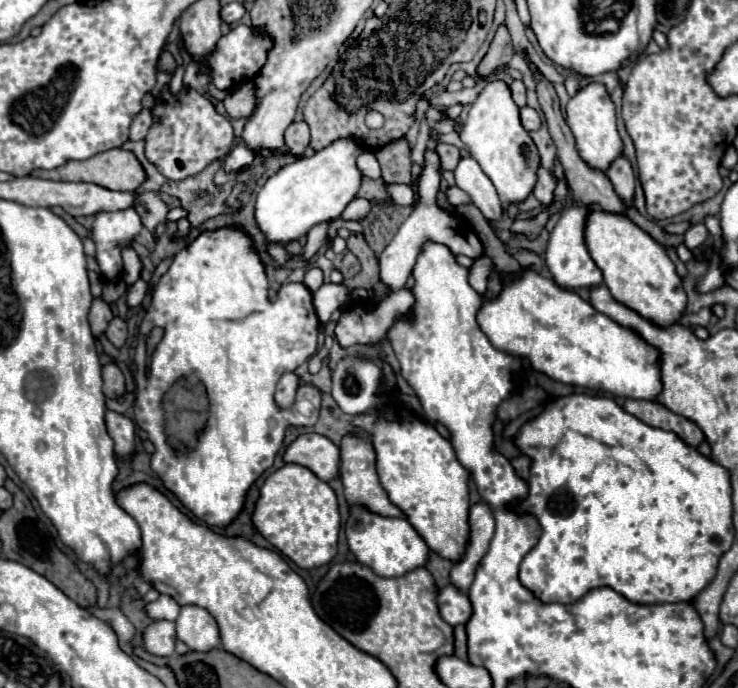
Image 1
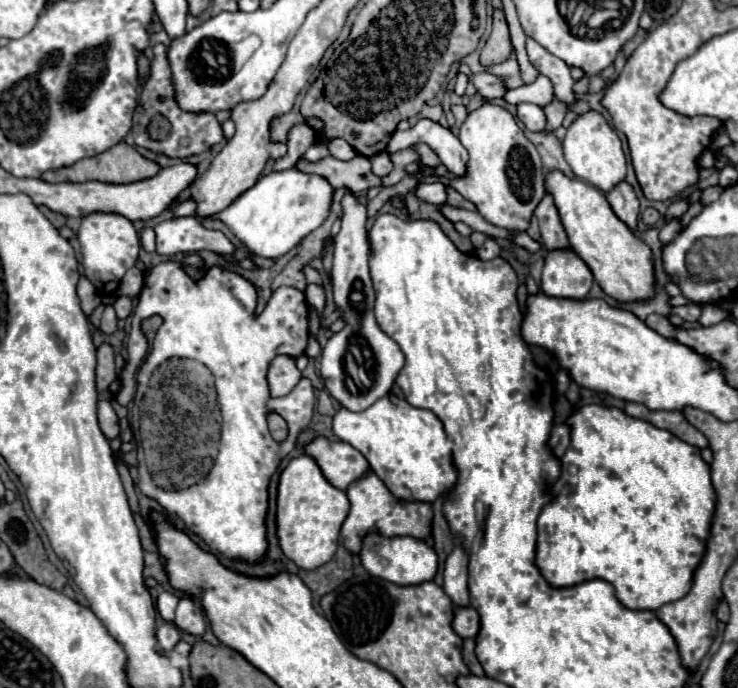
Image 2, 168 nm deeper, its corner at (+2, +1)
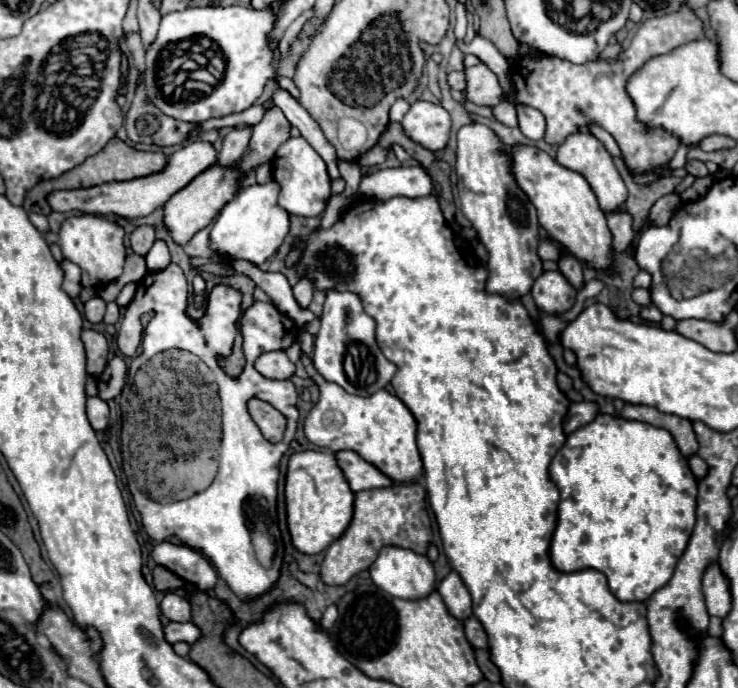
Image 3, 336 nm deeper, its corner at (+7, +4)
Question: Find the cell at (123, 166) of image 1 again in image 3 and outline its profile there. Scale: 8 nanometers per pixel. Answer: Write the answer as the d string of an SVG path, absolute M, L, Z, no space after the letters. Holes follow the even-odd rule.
M111 138L109 144L97 152L95 156L89 156L83 164L75 166L71 172L61 174L59 178L47 180L37 184L29 194L27 194L27 210L35 210L35 200L43 202L51 192L55 190L77 190L77 188L91 188L97 184L105 184L105 182L121 182L121 180L133 180L133 178L141 178L141 176L149 176L155 172L161 172L167 164L167 156L163 152L143 152L143 150L135 150L131 146L127 146L123 140L119 138Z

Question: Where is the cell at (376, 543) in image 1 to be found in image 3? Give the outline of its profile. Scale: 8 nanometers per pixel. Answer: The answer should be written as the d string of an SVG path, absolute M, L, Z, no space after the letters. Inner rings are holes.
M387 546L381 550L375 564L369 568L369 574L377 588L403 600L421 600L421 598L427 598L435 590L435 572L427 556L419 556L411 550L403 550L395 546Z

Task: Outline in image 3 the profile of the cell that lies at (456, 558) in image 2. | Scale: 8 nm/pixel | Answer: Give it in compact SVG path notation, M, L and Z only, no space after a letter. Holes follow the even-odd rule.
M451 572L449 576L445 576L445 580L439 584L437 592L441 594L449 614L457 620L467 620L471 618L471 594L465 588L465 584L461 582L457 572Z

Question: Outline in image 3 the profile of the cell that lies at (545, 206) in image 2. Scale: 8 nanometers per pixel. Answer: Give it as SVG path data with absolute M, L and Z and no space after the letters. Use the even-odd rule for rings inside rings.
M563 254L559 260L559 272L569 280L569 284L577 290L583 288L583 270L581 270L581 262L577 258L573 258L571 254Z

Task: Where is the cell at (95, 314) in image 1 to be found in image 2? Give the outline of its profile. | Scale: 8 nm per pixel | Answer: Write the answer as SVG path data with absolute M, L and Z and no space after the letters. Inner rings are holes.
M80 277L78 297L80 297L80 303L82 303L82 311L84 311L86 315L90 315L90 313L102 303L102 299L96 295L96 289L92 287L92 283L90 283L86 277Z

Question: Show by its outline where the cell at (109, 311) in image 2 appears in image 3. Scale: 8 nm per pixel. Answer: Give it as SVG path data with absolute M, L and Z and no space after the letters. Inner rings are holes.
M99 296L87 300L83 314L91 324L99 324L103 320L103 314L105 314L105 300L101 300Z

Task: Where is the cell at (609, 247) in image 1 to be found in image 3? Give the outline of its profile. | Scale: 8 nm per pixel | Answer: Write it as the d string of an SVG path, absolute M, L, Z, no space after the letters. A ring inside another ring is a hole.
M513 144L507 146L505 152L511 156L511 174L515 176L515 182L537 208L541 228L545 228L545 232L565 246L577 260L587 262L593 268L605 268L613 258L611 232L587 180L579 176L579 172L563 168L555 158L535 146Z

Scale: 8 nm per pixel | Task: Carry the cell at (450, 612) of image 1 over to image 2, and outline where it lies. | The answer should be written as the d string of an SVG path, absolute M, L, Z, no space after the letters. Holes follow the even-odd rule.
M454 607L452 613L452 629L462 637L476 637L480 629L480 617L474 607Z

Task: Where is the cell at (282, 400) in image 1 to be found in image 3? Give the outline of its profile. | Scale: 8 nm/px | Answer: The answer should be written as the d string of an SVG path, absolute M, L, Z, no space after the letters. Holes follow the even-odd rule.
M283 350L265 352L255 362L255 368L265 378L271 378L271 380L287 380L287 378L291 378L295 374L295 364L287 358L287 354Z

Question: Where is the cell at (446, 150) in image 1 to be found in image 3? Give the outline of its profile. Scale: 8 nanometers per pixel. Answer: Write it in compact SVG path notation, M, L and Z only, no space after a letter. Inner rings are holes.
M375 146L375 148L371 148L367 154L363 154L363 156L359 158L359 164L361 164L361 166L375 166L375 164L381 164L381 162L385 160L385 154L387 154L385 148Z

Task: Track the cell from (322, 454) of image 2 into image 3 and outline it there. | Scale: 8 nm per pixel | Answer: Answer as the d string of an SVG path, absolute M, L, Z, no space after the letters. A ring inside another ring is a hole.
M351 450L349 452L337 452L335 456L337 456L339 466L343 468L345 478L347 478L353 492L371 490L371 488L387 488L387 486L395 484L389 476L385 476L373 464L363 460L357 452L351 452Z

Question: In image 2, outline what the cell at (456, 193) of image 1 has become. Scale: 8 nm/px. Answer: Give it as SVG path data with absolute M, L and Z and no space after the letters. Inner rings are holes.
M420 183L416 189L416 195L418 195L418 199L422 199L426 203L434 203L434 205L442 205L448 199L446 187L442 183L430 183L430 185Z

